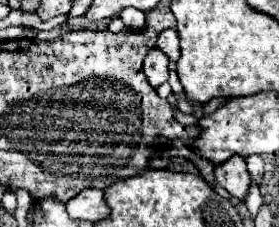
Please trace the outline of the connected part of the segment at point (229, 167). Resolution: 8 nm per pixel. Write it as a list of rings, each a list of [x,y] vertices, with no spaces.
[[[234,154],[226,162],[218,164],[214,168],[214,178],[216,178],[216,184],[226,188],[232,196],[244,200],[250,184],[250,174],[246,170],[246,160],[242,156]]]

